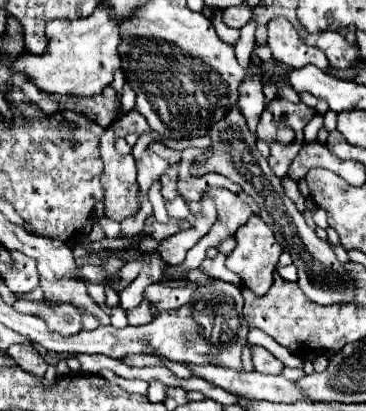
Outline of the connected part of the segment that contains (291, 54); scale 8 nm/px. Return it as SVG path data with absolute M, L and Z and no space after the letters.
M275 18L269 22L269 48L273 56L289 68L315 64L325 72L329 70L325 54L319 48L303 44L297 30L285 18Z

